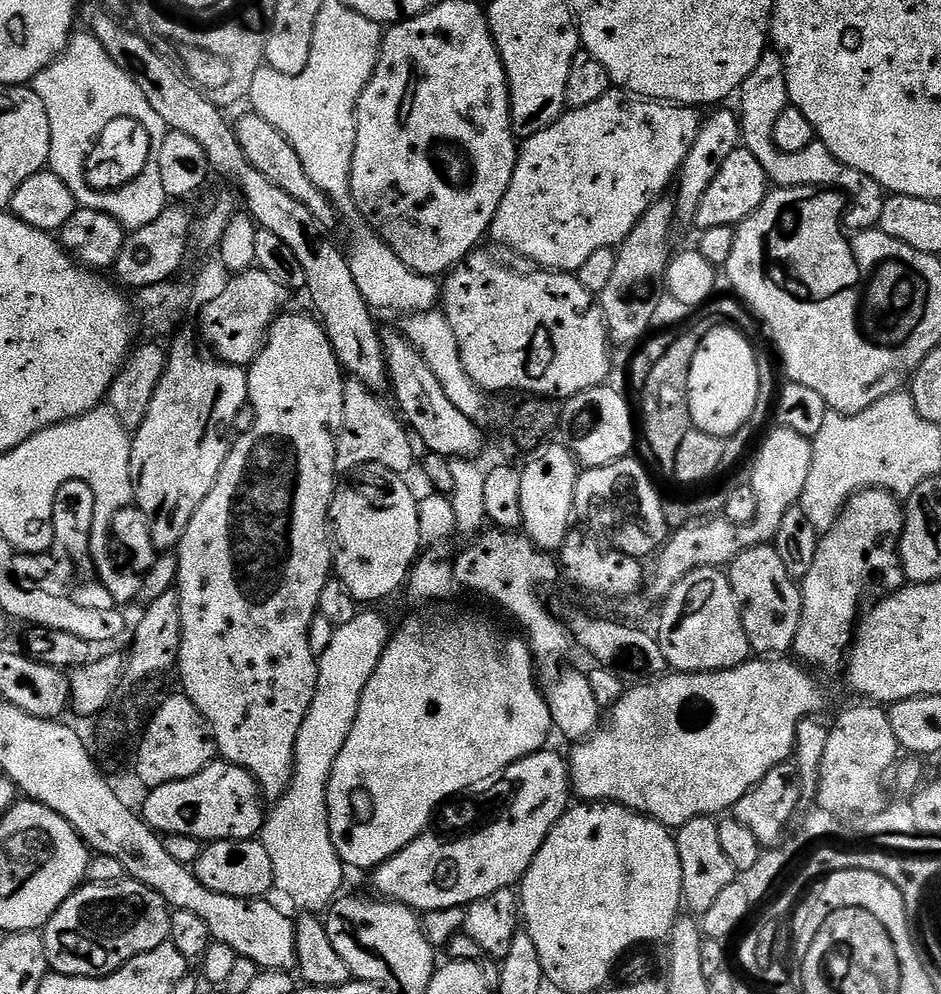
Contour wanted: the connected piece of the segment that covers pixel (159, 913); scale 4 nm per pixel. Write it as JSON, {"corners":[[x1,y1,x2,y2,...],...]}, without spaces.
{"corners":[[131,878,117,884,85,883,42,929,48,967,62,976,107,976,123,964,169,943,173,909,160,892]]}

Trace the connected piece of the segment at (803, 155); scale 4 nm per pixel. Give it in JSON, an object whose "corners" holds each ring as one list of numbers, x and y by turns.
{"corners":[[774,50,765,51,764,57,754,66,750,78,742,82,738,93,738,115,740,117,740,139,743,147,758,158,762,170,766,170,769,181,776,188,816,188,817,186,835,186,845,197,852,199,852,212,856,216,868,216,869,225,876,226,880,223,882,206,886,199,886,193,874,178,862,174,853,168,847,168,826,146,819,142,813,142,806,146,806,150,797,152,783,152,778,150,772,135,774,134,774,122,776,116,782,114,782,110,789,107,788,91,786,90,786,74,780,55]]}

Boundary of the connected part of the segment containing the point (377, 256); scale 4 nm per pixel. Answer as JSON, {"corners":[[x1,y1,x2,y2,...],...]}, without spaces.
{"corners":[[363,230,356,236,356,244,346,248,350,274,354,274,354,282,358,285,358,291,362,298,374,309,389,308,392,312,430,312,437,307,442,296,442,288,431,276,420,276,398,254,390,250,390,246,384,243,375,232]]}

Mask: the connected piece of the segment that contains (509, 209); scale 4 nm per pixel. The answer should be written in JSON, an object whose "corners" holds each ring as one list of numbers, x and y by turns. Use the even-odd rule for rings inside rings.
{"corners":[[609,90,605,96,598,98,598,102,590,102,590,106,565,111,564,115,558,117,546,130,527,137,523,141,516,157,516,169,510,178,510,186,492,219,491,239,494,238,498,243,513,248,518,255,533,260,536,263,533,265,539,266,541,269,575,274,582,266,582,262,586,262,586,258,590,258,590,254,594,254,594,250,619,246,630,234,630,230,634,230,638,218,642,218,642,214,646,214,648,207,665,195,664,190,667,187,669,189,675,181,681,164,693,146,694,138,697,137,702,123,701,115,697,112,699,111,695,107,689,105,641,100,623,90]]}

